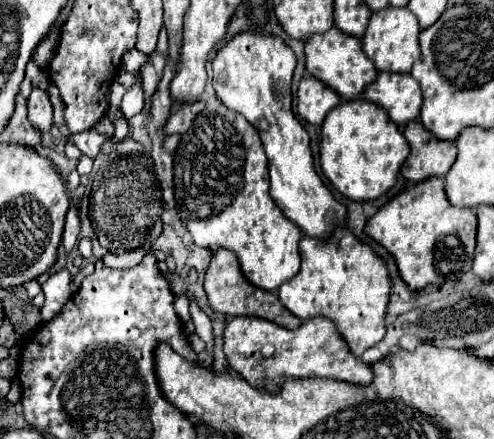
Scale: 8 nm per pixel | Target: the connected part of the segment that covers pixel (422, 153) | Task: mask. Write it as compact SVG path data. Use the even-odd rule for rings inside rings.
M410 121L404 129L404 137L412 149L402 167L402 175L408 181L420 183L428 177L444 177L456 161L456 143L436 139L420 121Z

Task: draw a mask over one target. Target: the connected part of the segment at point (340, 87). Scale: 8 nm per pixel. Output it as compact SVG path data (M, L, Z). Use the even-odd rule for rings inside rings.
M332 27L322 35L312 35L306 41L306 69L316 79L324 81L328 87L336 89L344 99L356 99L364 93L364 89L376 79L378 71L374 63L362 51L362 41L358 37L350 37L340 33L340 29Z

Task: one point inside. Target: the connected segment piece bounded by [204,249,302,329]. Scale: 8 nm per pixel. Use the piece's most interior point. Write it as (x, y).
(229, 292)

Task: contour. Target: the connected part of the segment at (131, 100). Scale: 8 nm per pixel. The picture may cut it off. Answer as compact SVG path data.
M134 75L136 83L126 91L122 99L122 111L126 117L132 117L136 111L144 109L144 87L142 87L142 75Z

